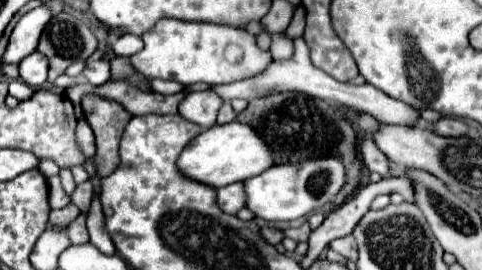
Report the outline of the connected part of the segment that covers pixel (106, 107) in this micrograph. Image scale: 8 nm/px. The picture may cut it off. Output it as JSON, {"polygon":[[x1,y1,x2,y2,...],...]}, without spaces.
{"polygon":[[85,96,83,112,97,142,97,152,91,160,97,176,105,178,119,164,119,140,125,124,131,120,131,114,125,112,119,102,99,96]]}

